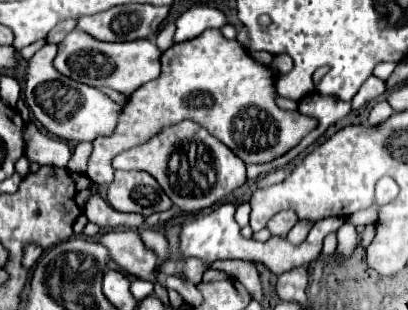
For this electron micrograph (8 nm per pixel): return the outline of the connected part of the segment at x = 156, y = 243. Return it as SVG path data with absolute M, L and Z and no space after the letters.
M144 227L144 229L140 229L140 231L138 231L138 235L140 235L142 243L144 243L148 249L152 249L152 251L162 259L162 261L166 261L168 243L166 243L166 239L164 239L164 235L162 235L162 233L158 233L158 231L150 229L150 227Z

